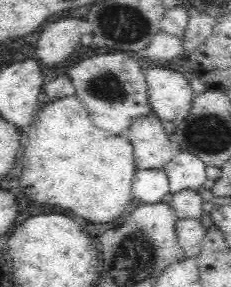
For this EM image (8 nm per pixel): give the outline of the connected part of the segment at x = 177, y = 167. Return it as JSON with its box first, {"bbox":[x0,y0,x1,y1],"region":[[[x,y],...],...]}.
{"bbox":[164,150,207,194],"region":[[[175,150],[173,158],[164,164],[165,173],[169,177],[169,188],[172,194],[177,194],[191,188],[198,191],[207,182],[207,165],[201,157],[187,151]]]}

